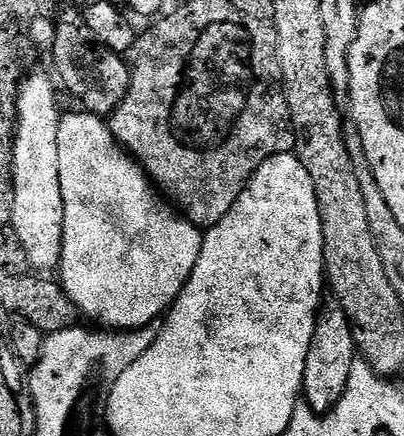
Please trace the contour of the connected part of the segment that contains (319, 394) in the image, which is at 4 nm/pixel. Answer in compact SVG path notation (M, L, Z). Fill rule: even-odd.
M329 299L321 306L315 319L315 335L311 335L311 347L307 351L307 363L303 367L301 392L304 404L309 405L319 415L332 411L335 403L347 391L347 379L351 379L351 367L359 359L357 344L351 331L351 323L343 307Z

